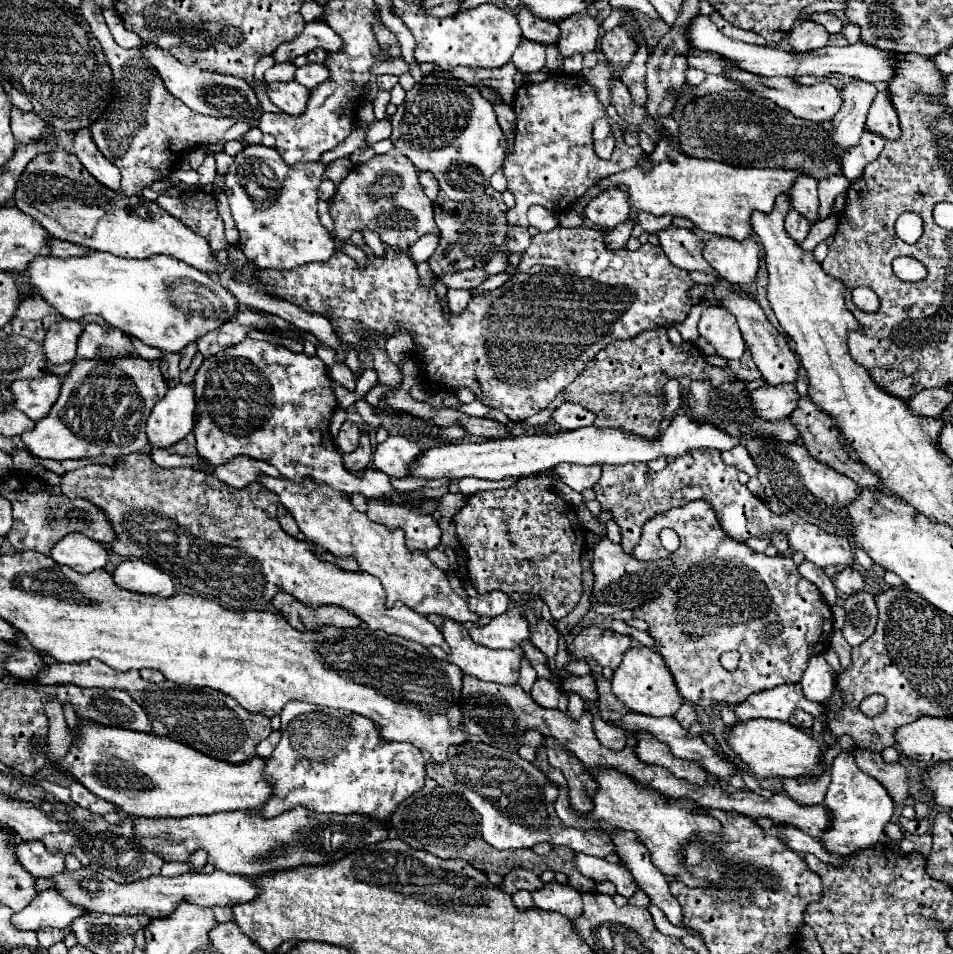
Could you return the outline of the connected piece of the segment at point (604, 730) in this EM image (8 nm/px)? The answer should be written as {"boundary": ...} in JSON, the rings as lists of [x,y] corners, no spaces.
{"boundary":[[[586,703],[586,707],[593,714],[592,727],[594,727],[594,733],[596,733],[598,741],[600,741],[600,745],[602,745],[602,747],[608,747],[608,749],[612,749],[612,751],[624,749],[624,745],[626,745],[626,735],[624,735],[624,731],[618,729],[618,727],[614,727],[614,725],[604,723],[604,721],[600,719],[598,706]]]}

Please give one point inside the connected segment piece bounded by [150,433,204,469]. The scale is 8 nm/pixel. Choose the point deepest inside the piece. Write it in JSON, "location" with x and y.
{"location":[183,454]}

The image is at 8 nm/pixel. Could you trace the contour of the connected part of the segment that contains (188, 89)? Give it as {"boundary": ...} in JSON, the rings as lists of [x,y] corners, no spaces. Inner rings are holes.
{"boundary":[[[152,43],[142,45],[142,55],[146,61],[158,71],[164,87],[182,103],[192,107],[196,113],[202,115],[212,115],[212,117],[232,117],[232,121],[246,121],[248,125],[258,125],[258,119],[252,121],[252,117],[258,115],[258,97],[252,91],[252,87],[238,77],[230,75],[220,75],[220,73],[210,73],[202,71],[198,65],[186,65],[178,61],[174,55],[170,55],[166,49],[160,49]]]}

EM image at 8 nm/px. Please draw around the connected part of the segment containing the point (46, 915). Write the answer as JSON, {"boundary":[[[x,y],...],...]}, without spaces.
{"boundary":[[[48,889],[40,891],[26,909],[14,913],[12,925],[22,931],[38,931],[42,927],[66,929],[72,925],[76,917],[84,913],[86,913],[84,907],[70,903],[68,899],[62,897],[60,891]]]}

